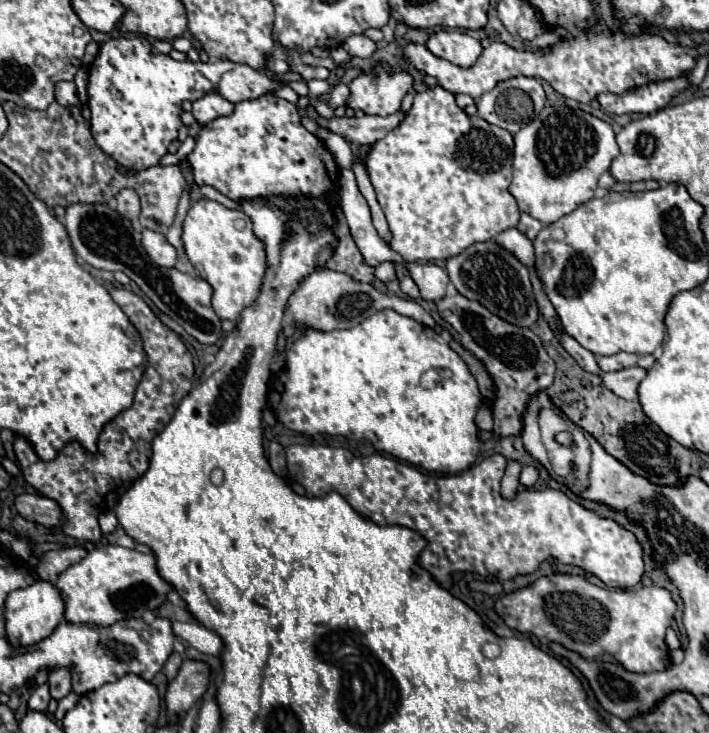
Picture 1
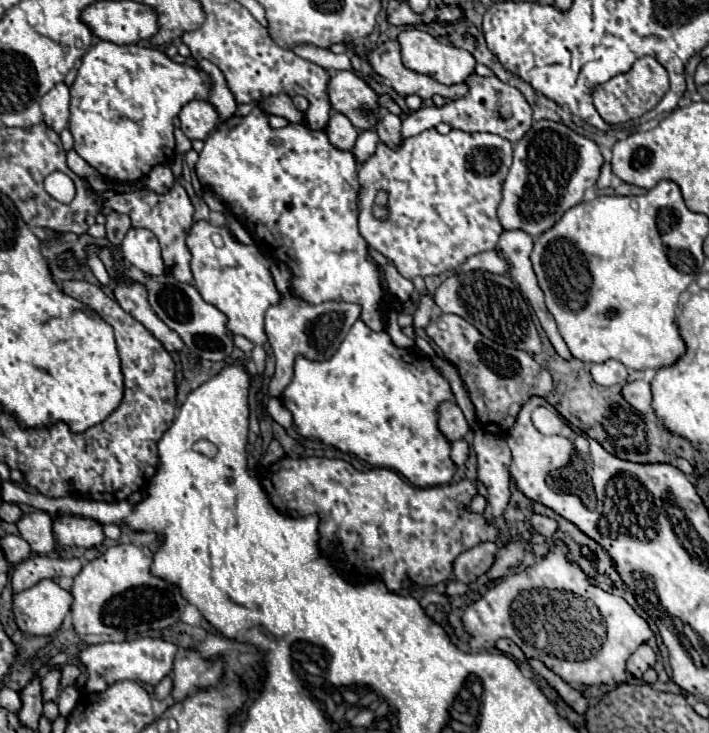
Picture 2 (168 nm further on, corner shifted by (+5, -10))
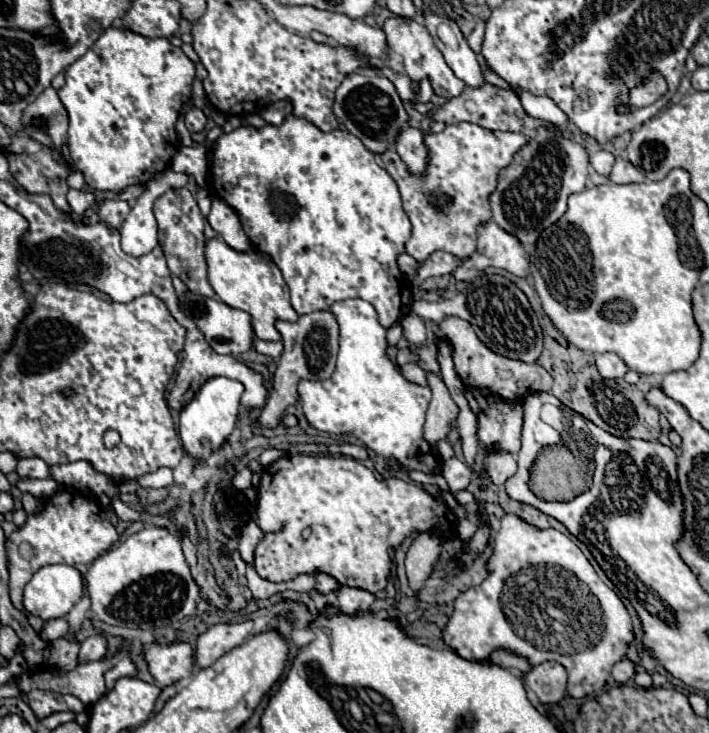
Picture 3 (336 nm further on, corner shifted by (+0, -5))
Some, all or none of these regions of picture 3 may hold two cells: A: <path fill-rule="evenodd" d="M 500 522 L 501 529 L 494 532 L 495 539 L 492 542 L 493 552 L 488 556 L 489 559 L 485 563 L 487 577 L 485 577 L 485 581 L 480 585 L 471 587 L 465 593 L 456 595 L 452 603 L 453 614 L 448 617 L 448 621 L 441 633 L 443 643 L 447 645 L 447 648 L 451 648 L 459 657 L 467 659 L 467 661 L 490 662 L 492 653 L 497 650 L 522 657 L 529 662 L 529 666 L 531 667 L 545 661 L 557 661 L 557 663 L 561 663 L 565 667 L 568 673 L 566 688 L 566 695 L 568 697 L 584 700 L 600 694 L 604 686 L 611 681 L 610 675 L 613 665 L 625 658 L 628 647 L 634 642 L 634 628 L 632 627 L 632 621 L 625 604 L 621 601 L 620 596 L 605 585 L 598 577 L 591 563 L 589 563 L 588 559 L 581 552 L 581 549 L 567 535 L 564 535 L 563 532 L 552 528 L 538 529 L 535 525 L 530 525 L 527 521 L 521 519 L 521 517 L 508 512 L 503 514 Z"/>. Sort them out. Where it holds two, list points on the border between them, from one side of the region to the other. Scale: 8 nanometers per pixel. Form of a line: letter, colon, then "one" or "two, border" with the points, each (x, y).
A: one

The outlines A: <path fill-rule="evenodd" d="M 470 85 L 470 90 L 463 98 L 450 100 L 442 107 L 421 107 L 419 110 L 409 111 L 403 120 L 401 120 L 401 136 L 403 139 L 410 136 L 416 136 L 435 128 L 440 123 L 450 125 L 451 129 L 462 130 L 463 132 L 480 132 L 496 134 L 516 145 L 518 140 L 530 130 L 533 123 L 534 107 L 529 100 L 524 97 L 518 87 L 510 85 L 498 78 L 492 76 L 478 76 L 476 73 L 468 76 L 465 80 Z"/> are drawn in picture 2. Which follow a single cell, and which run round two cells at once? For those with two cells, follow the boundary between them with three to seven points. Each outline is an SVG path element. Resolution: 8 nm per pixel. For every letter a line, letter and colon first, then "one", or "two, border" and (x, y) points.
A: one

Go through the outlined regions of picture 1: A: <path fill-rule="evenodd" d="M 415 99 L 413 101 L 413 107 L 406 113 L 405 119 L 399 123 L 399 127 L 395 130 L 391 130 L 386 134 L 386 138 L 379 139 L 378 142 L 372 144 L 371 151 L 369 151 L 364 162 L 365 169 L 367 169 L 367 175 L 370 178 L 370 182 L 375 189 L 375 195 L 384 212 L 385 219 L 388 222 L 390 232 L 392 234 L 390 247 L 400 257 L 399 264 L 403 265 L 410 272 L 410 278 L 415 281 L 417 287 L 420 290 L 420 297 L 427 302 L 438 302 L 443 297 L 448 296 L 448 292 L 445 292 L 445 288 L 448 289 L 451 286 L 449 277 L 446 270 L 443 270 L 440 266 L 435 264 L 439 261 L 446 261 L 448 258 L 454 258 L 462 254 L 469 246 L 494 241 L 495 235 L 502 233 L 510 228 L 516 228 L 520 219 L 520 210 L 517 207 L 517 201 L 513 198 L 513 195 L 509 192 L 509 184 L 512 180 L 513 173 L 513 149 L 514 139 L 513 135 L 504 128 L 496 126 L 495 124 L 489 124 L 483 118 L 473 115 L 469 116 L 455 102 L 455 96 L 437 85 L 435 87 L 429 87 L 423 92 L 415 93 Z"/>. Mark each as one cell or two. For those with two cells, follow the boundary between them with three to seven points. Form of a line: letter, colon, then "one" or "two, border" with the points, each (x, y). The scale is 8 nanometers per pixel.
A: two, border (401, 260), (406, 262), (431, 261), (434, 263)

